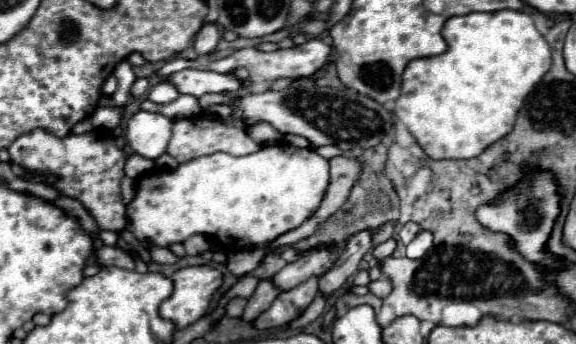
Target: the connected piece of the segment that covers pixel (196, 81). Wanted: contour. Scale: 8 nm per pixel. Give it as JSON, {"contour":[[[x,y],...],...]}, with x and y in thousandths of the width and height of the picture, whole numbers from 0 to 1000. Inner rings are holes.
{"contour":[[[316,201],[295,218],[288,235],[299,241],[309,259],[309,270],[323,270],[333,282],[347,282],[354,270],[385,270],[420,253],[406,218],[382,218],[354,201]]]}

